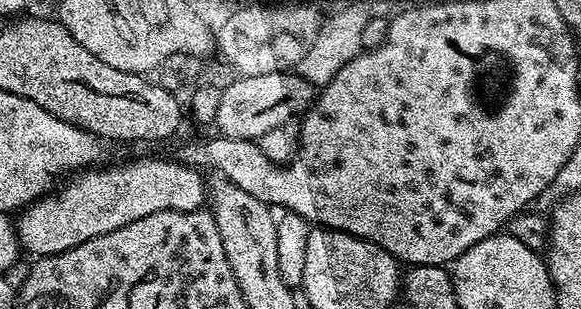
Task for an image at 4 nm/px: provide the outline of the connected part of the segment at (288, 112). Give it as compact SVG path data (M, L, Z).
M263 72L263 76L247 76L246 78L234 77L233 83L219 94L219 116L215 126L224 137L238 138L252 142L263 137L273 129L288 127L293 122L292 118L304 115L315 101L315 87L303 79L296 72Z

